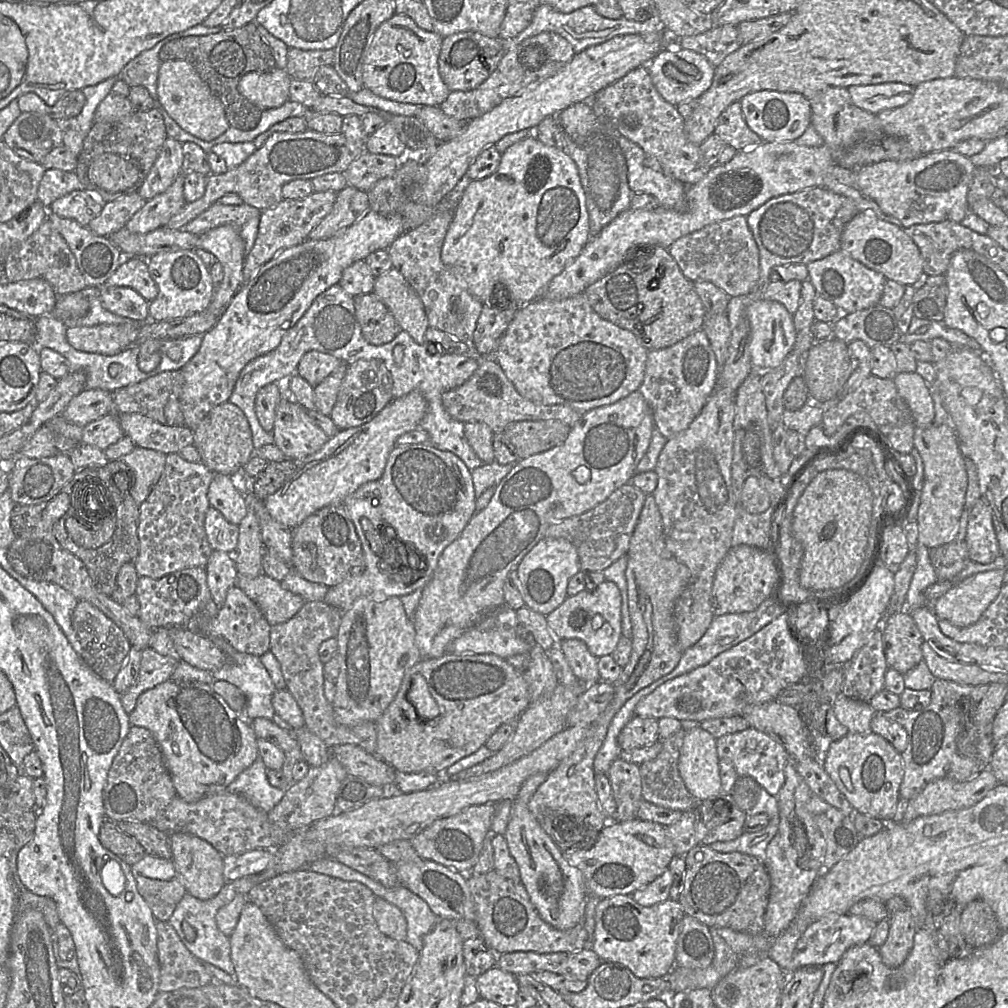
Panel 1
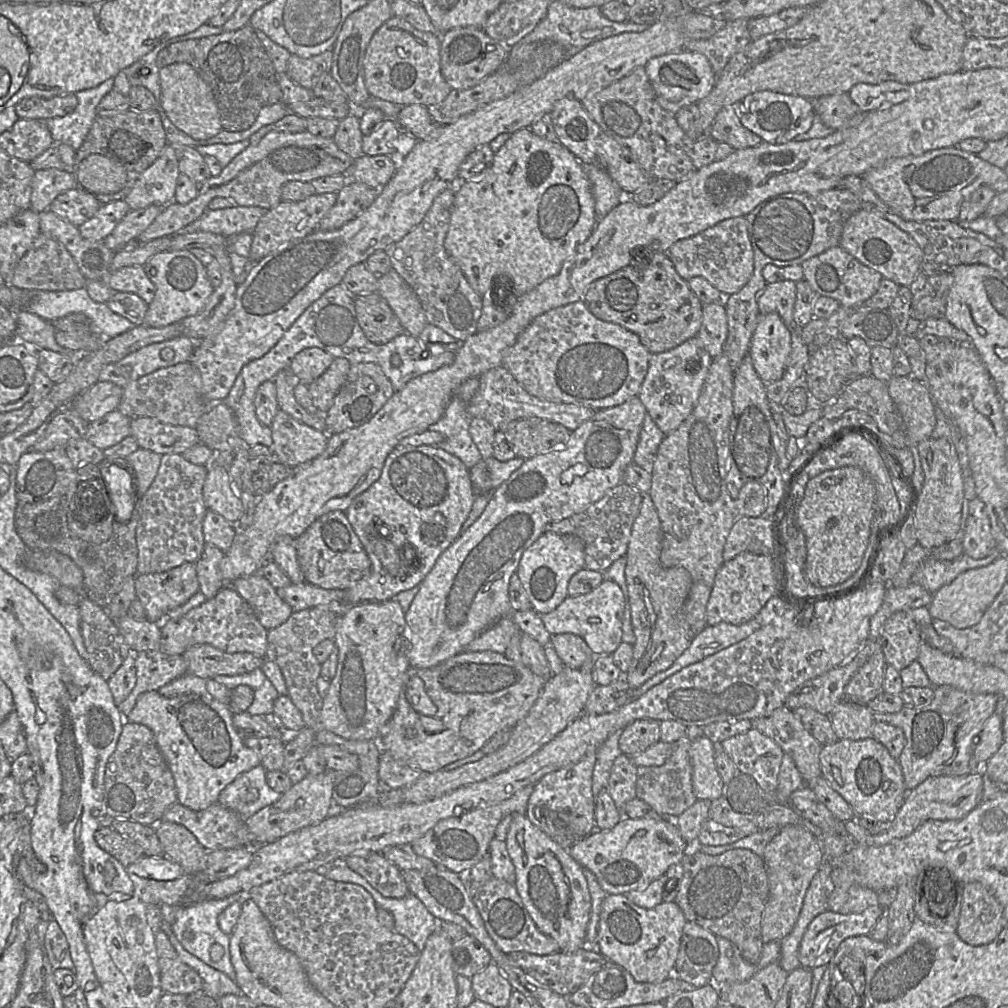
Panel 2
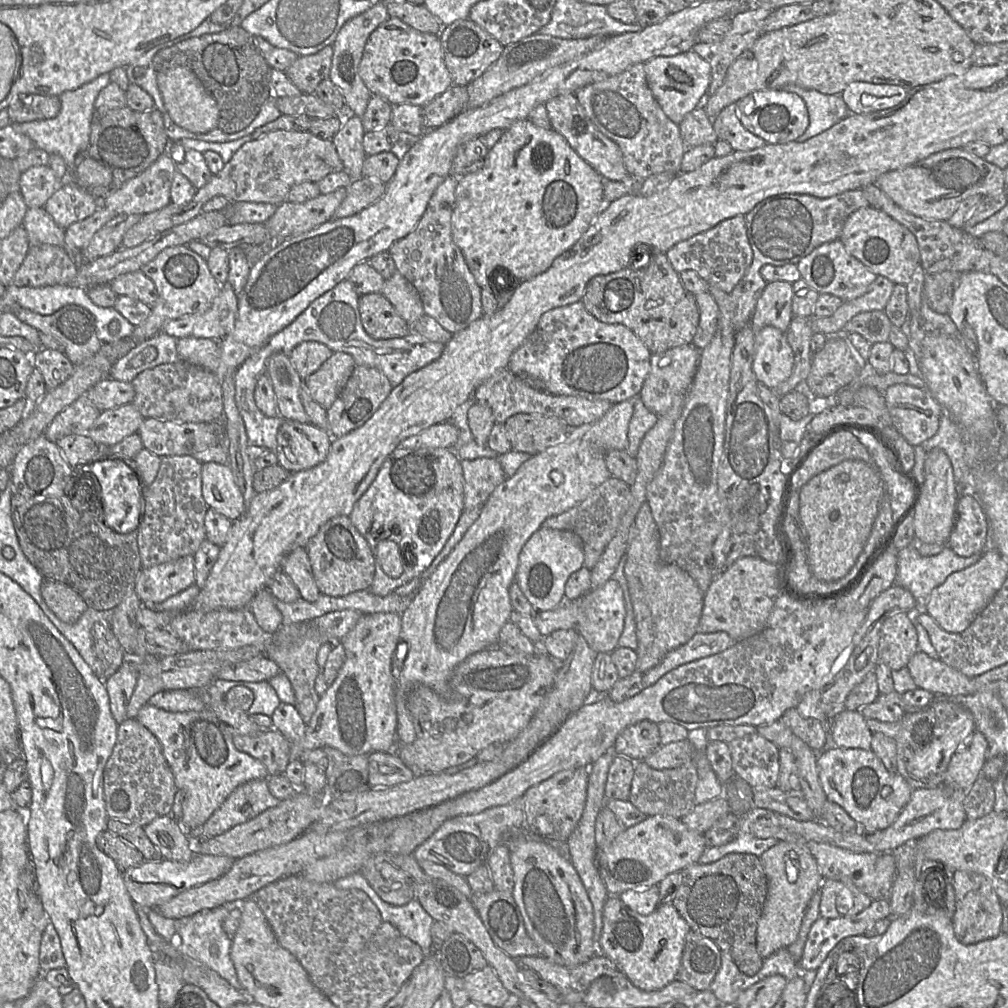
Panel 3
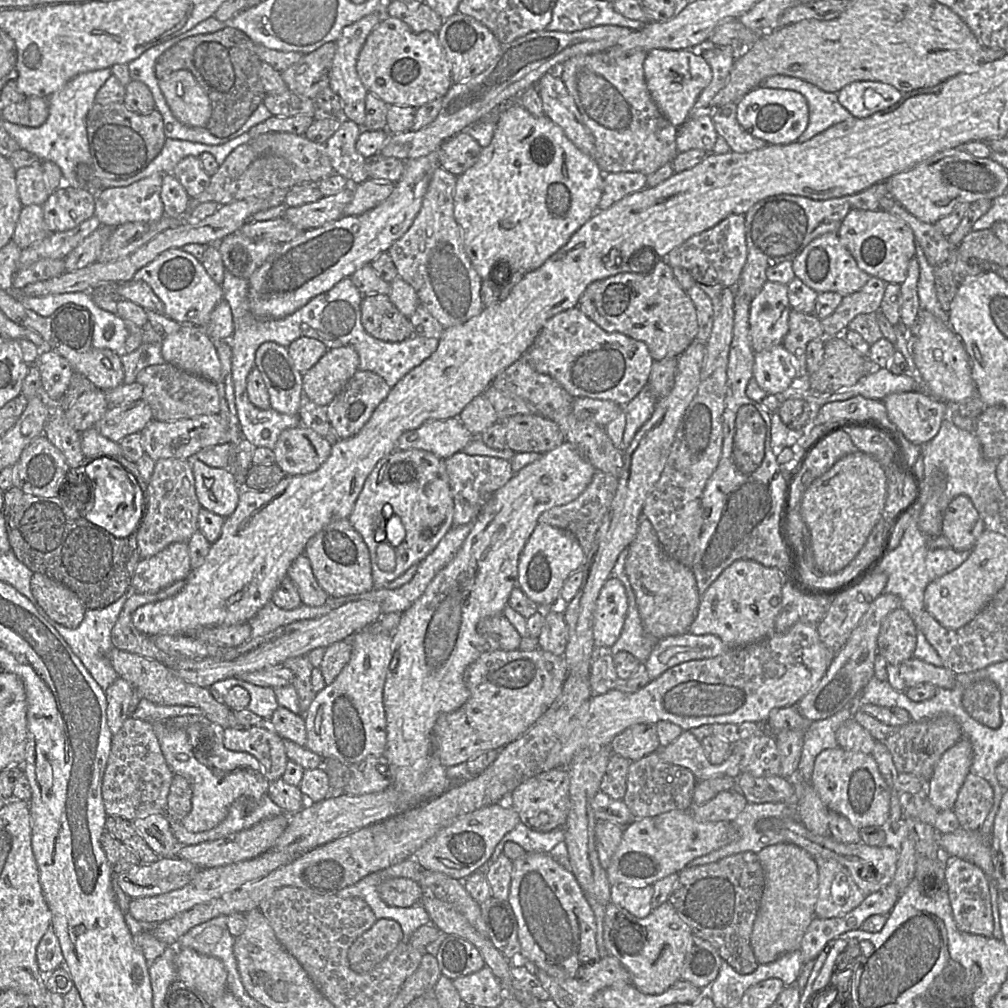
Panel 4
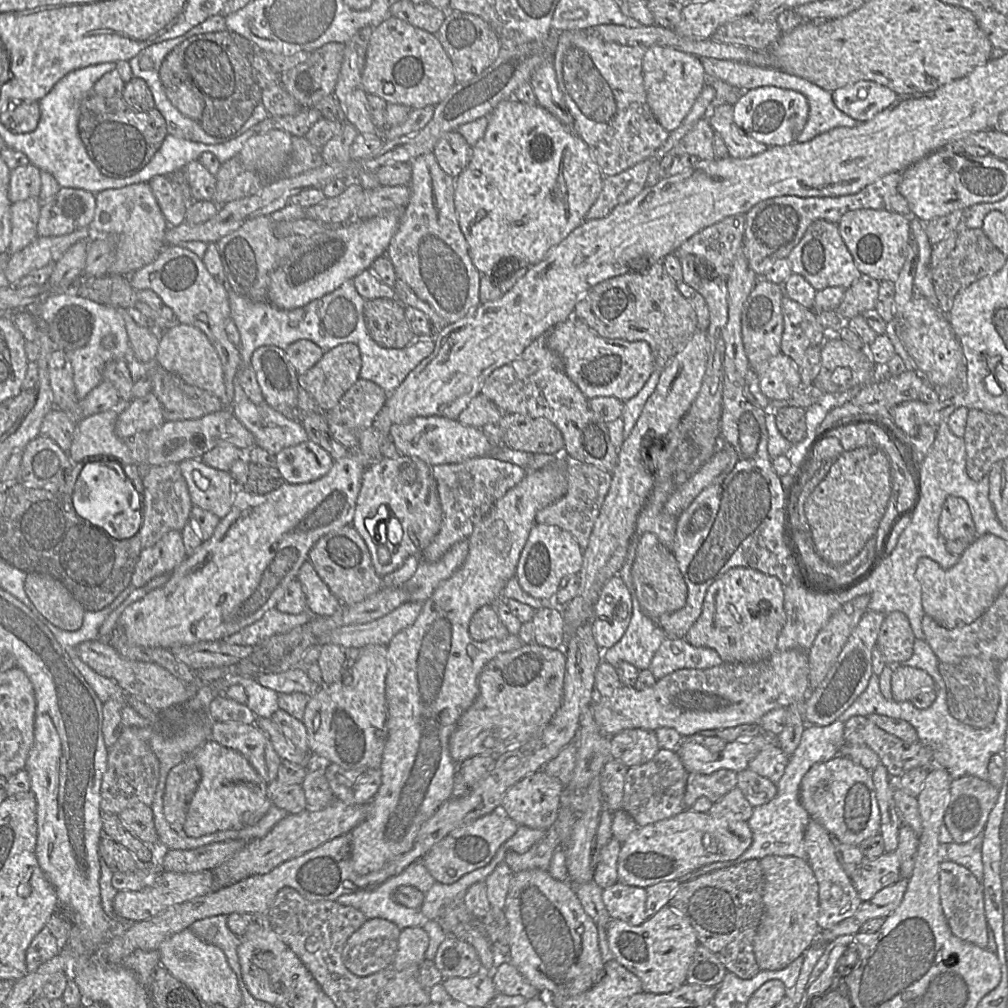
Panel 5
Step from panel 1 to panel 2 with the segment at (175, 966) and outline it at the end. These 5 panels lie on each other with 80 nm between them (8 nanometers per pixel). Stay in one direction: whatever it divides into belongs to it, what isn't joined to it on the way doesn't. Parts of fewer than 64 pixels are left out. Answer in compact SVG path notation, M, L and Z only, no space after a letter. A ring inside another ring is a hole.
M164 932L155 933L155 945L164 993L189 995L203 990L200 975L181 961Z

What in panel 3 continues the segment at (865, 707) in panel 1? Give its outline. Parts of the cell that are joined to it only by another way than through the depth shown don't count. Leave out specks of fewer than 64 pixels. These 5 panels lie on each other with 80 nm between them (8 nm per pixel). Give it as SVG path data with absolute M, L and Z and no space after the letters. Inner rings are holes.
M844 709L835 716L830 738L836 747L871 749L872 732L859 710Z

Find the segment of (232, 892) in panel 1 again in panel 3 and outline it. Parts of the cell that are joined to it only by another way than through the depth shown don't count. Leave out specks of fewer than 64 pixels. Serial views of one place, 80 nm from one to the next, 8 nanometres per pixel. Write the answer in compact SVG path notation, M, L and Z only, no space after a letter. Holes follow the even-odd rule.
M225 903L212 909L203 909L191 916L183 917L175 920L176 932L181 937L181 946L179 951L182 955L195 959L203 965L217 972L223 979L229 982L236 990L238 990L246 998L246 1003L254 1002L250 994L242 987L234 964L231 960L232 938L223 929L223 921L229 912L239 903ZM210 946L218 946L218 954L212 956Z

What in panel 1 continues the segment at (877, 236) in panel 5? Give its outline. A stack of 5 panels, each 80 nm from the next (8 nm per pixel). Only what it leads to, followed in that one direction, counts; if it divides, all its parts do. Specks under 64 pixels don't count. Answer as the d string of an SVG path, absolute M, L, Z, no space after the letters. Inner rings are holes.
M859 211L850 220L842 233L841 249L869 269L882 273L886 279L897 281L904 286L913 285L924 273L923 259L914 241L901 228L880 219L873 211Z

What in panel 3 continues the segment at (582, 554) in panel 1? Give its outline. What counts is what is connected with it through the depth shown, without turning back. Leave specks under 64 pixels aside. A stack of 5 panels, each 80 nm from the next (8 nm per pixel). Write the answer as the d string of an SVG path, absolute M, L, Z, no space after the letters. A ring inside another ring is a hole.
M611 476L596 487L581 503L561 514L547 518L542 526L549 529L571 531L577 534L583 542L584 566L591 570L614 537L621 517L628 508L630 501L630 486L623 480Z

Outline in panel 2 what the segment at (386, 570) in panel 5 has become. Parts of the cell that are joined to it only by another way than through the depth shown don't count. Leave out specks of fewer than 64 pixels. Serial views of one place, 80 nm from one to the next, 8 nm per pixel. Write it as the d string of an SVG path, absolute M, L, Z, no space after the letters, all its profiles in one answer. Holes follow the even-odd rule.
M397 446L387 456L378 480L369 490L356 497L345 511L371 561L370 574L346 590L346 602L356 605L388 601L402 591L420 586L439 556L461 535L463 523L471 511L476 496L470 481L469 469L456 456L437 446ZM379 538L389 540L398 547L404 569L401 578L389 575L377 558L372 541Z

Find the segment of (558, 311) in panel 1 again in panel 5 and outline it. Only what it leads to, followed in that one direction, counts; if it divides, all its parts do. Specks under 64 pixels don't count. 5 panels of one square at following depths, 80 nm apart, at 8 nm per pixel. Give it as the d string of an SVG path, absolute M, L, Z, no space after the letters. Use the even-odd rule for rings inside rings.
M575 316L555 325L547 333L546 341L562 359L567 376L588 399L615 397L625 402L641 391L656 369L647 342L603 338Z

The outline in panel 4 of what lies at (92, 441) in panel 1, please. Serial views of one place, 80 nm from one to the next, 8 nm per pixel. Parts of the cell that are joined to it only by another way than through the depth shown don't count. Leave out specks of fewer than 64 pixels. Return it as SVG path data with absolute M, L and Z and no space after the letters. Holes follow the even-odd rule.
M139 399L109 407L103 417L93 426L107 439L119 443L124 437L140 433L153 420L149 405Z

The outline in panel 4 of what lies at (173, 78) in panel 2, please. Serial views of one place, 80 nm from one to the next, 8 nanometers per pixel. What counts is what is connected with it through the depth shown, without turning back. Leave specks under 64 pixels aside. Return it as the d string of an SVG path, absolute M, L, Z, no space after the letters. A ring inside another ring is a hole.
M188 70L159 80L159 87L175 118L191 127L206 127L212 113L210 99Z

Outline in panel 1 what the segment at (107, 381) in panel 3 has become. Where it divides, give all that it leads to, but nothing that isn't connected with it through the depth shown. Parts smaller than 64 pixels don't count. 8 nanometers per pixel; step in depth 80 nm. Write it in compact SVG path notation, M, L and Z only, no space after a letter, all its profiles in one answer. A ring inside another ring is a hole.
M84 389L71 399L60 415L67 421L84 427L109 413L114 413L112 392Z

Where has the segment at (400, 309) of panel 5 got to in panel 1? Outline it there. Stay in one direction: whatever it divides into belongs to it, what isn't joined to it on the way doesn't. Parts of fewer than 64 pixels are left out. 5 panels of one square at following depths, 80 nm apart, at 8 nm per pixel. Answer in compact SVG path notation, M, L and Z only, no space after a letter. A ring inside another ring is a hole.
M374 292L355 296L354 305L363 337L369 343L389 343L401 331L393 314Z

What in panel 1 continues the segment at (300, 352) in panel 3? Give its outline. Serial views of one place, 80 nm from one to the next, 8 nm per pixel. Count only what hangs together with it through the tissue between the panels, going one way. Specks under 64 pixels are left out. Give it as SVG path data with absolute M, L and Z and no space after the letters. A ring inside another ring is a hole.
M316 350L308 351L299 361L296 373L312 387L321 383L342 362L332 355Z

